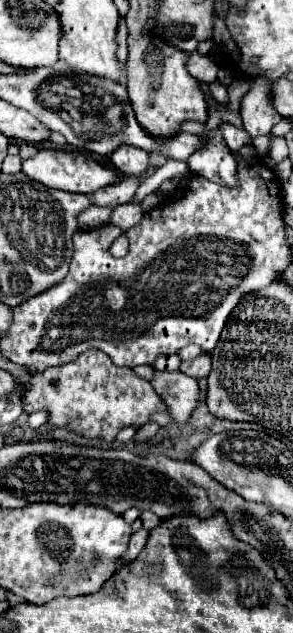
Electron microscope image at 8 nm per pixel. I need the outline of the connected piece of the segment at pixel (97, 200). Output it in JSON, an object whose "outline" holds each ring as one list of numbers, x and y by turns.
{"outline":[[129,176,129,178,123,178,121,182,113,184,113,186,107,186,107,188,101,188,97,192,91,194,91,202,95,206,109,206,109,208,115,208,119,204,125,204,133,198,135,190,139,188,139,180,135,176]]}

